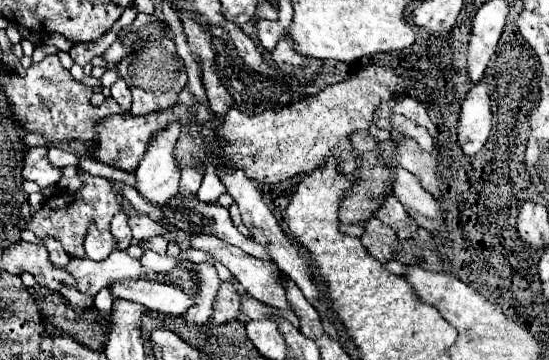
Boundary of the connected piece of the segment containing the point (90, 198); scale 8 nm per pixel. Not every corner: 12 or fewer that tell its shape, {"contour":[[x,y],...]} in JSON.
{"contour":[[79,171],[81,191],[59,191],[21,229],[51,235],[85,256],[87,223],[109,229],[121,197],[105,177]]}

